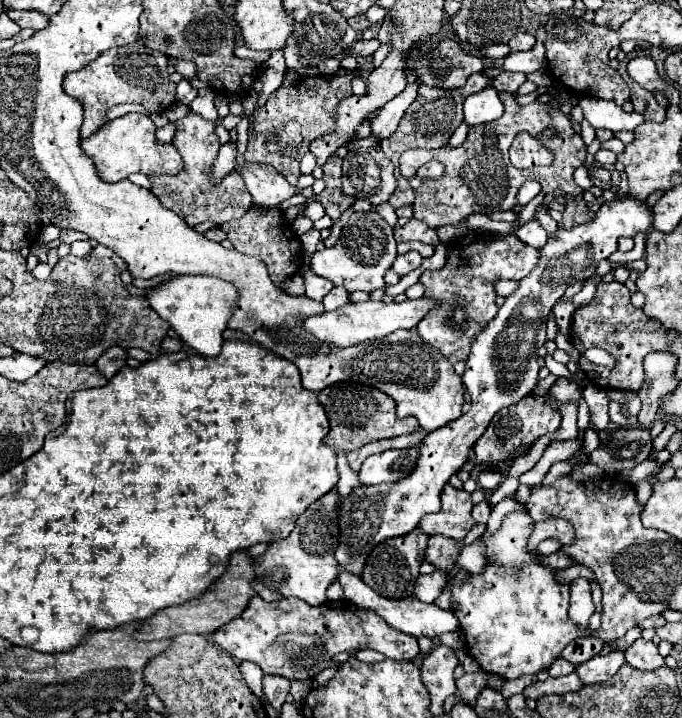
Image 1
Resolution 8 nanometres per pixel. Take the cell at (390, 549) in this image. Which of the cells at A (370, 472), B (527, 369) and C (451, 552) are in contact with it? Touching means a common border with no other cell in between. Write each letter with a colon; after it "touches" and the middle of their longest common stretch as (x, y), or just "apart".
A: apart
B: touches (382, 541)
C: touches (426, 547)

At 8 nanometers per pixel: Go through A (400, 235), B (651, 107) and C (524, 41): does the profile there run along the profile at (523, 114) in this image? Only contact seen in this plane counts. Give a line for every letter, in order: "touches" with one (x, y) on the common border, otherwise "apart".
A: touches (425, 222)
B: apart
C: apart

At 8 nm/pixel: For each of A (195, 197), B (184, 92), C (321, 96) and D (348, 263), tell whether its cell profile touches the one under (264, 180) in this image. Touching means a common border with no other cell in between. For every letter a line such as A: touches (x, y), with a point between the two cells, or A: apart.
A: touches (245, 186)
B: apart
C: touches (275, 169)
D: apart

